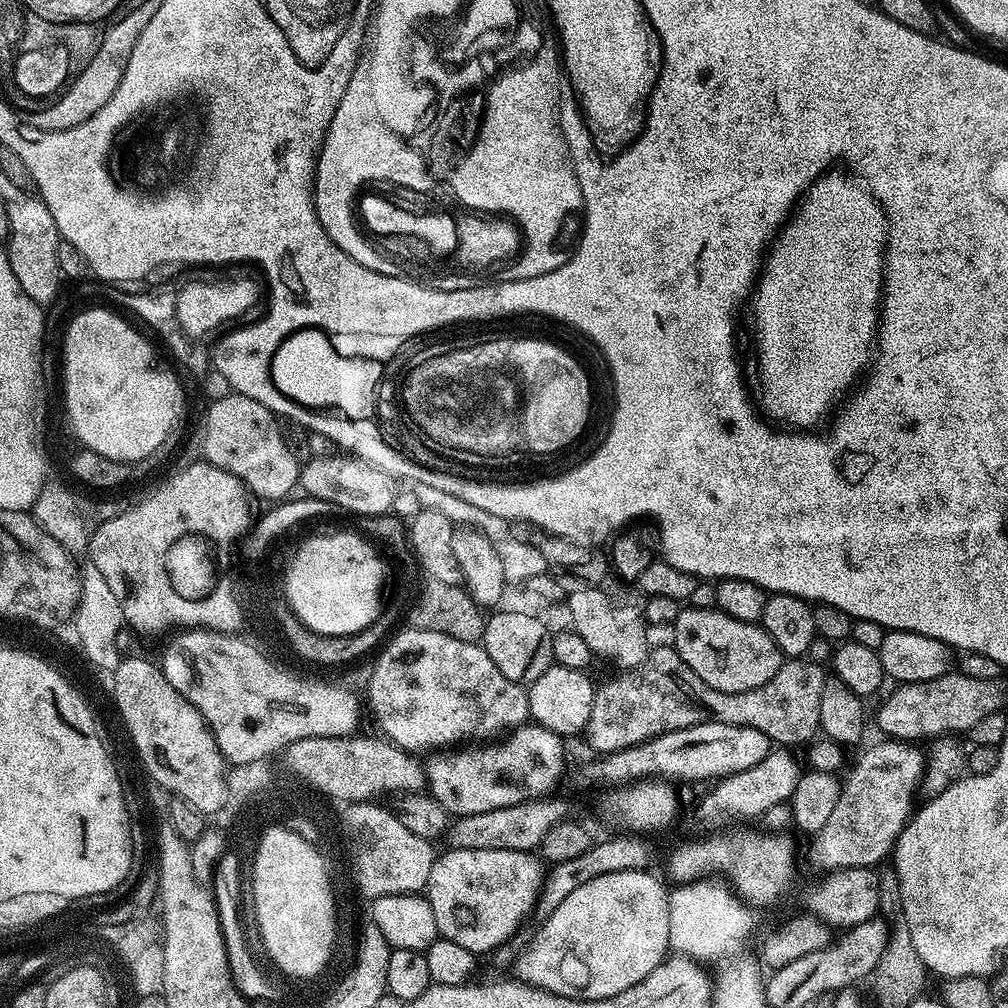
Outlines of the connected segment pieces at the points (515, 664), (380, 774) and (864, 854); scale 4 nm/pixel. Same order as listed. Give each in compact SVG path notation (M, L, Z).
M507 610L493 611L493 616L489 615L484 622L484 638L482 646L486 654L490 654L490 662L510 678L510 682L523 684L525 686L533 684L537 678L552 667L552 632L543 623L541 617L530 614L518 614Z
M360 735L315 736L295 740L282 753L283 767L289 771L295 767L297 772L305 773L311 777L311 781L318 782L325 792L332 792L336 796L359 797L371 795L372 792L377 795L419 792L425 787L424 764L412 757L415 755L379 735Z
M891 738L881 741L857 758L848 780L846 776L841 783L838 802L827 809L826 822L815 829L816 837L808 848L814 867L824 868L820 870L872 868L887 861L895 849L900 831L910 819L914 806L912 795L915 797L918 792L925 755L908 742Z

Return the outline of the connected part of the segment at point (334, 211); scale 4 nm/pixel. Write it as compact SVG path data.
M350 78L346 94L342 96L342 102L338 102L338 110L328 127L328 137L320 149L320 158L316 161L316 213L326 234L330 234L332 241L346 254L350 254L354 262L366 266L366 270L374 270L383 276L393 276L398 269L387 264L387 261L378 259L368 245L360 240L360 236L352 232L348 221L348 196L352 196L352 188L356 188L356 184L360 184L365 176L391 178L405 184L421 186L420 169L414 163L415 157L401 145L397 134L384 136L380 128L372 128L372 124L360 124L360 116L356 116L356 100L360 100L360 96L356 96L356 80Z

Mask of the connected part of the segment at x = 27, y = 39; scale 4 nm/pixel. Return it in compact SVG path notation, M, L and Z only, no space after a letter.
M29 13L22 28L20 52L15 60L15 81L31 95L57 95L66 88L72 73L81 72L102 44L105 27L99 21L84 23L52 23Z

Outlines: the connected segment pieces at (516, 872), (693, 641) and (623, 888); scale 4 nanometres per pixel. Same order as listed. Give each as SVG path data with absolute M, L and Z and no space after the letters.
M449 847L447 851L437 855L426 889L440 936L450 942L458 942L458 946L466 946L466 950L477 954L492 952L519 930L520 923L528 915L533 915L546 879L545 865L539 855L518 850L462 850Z
M681 607L675 623L671 625L676 652L714 690L738 694L763 686L774 677L786 661L780 648L759 623L738 622L719 608Z
M645 870L642 872L602 874L598 878L590 878L590 882L586 882L583 886L578 886L578 890L573 890L570 894L566 894L566 898L562 898L562 903L558 905L558 910L554 910L548 916L543 917L541 924L544 925L533 934L532 941L517 954L515 979L534 988L541 988L550 994L558 994L566 998L578 998L579 1000L610 998L614 994L622 994L622 990L630 990L630 986L634 986L638 982L642 982L642 978L646 978L646 974L650 974L650 970L654 970L659 964L664 963L670 952L668 947L670 942L669 889L667 887L664 888L663 882L658 877L651 876L650 873L651 871Z

